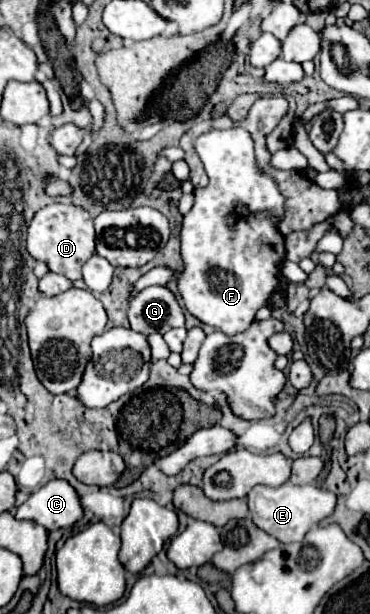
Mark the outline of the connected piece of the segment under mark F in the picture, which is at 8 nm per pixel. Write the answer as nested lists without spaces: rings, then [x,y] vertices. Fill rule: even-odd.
[[[203,134],[195,140],[195,150],[205,166],[209,176],[209,184],[205,188],[195,188],[195,204],[185,214],[181,226],[181,258],[183,258],[183,272],[177,280],[179,296],[183,298],[185,308],[199,318],[201,322],[221,330],[223,334],[239,334],[247,330],[253,322],[255,312],[267,304],[271,294],[279,286],[281,264],[285,260],[285,238],[279,232],[279,222],[285,214],[285,196],[281,194],[277,182],[265,174],[253,162],[253,170],[247,170],[247,164],[233,164],[229,156],[217,156],[217,152],[209,150],[209,140],[203,144]],[[243,204],[249,214],[239,216],[235,206]],[[227,214],[235,214],[235,222],[227,222]]]

